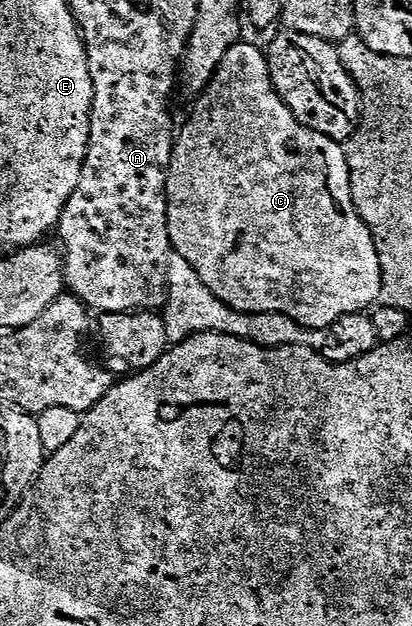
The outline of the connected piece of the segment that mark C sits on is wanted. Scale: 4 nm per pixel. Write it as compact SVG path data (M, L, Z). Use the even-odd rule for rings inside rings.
M236 43L227 50L227 54L223 56L222 63L219 64L218 70L211 79L211 84L198 94L199 102L195 105L195 110L191 113L191 118L183 125L183 130L178 130L175 138L175 147L171 151L171 166L167 169L167 226L169 227L169 239L171 240L171 248L181 259L185 259L189 263L189 267L193 267L193 271L197 271L197 275L201 279L201 283L205 283L205 287L209 287L211 294L219 301L223 301L231 309L237 310L239 313L274 313L280 318L295 321L299 325L306 325L308 329L327 328L337 322L345 315L353 315L354 313L362 313L370 310L372 306L379 301L379 291L381 289L381 263L377 255L377 247L375 241L371 238L371 232L366 223L361 219L361 215L355 210L355 204L351 198L351 172L347 166L347 155L344 146L338 141L329 139L325 135L321 135L317 131L313 131L309 127L305 127L301 123L297 123L297 119L289 111L289 107L285 107L285 103L277 95L277 91L271 82L269 75L269 67L267 66L267 58L262 48L258 49L255 45L243 45L244 43Z

